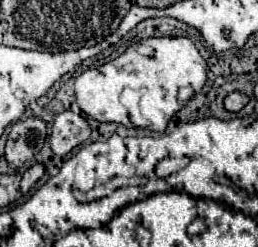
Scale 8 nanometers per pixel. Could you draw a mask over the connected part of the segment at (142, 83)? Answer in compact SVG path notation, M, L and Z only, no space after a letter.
M147 38L127 48L117 60L107 62L101 68L91 68L75 80L75 98L79 108L99 120L117 122L125 126L125 106L119 102L119 94L125 86L137 86L149 90L149 102L145 102L145 118L151 120L155 132L165 132L173 114L181 110L177 94L181 88L191 86L201 92L207 82L207 62L189 38Z

